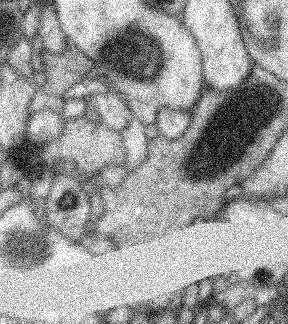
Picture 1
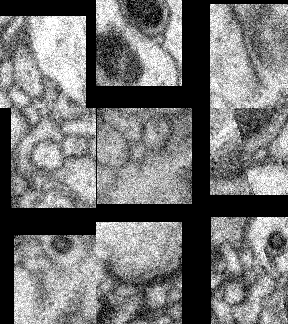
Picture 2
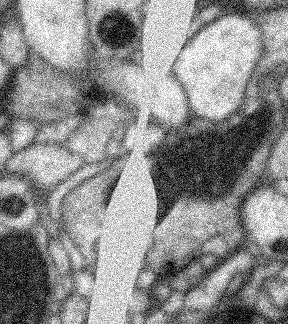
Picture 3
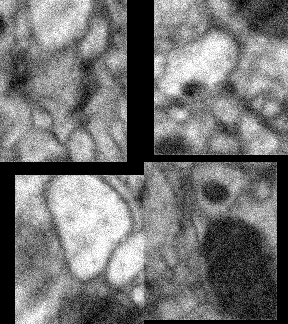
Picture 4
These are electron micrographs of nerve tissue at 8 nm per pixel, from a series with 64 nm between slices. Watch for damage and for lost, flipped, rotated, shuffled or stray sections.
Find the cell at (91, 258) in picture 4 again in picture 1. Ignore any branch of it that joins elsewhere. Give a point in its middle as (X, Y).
(210, 15)

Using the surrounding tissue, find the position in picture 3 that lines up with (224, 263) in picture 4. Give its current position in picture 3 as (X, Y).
(31, 282)

